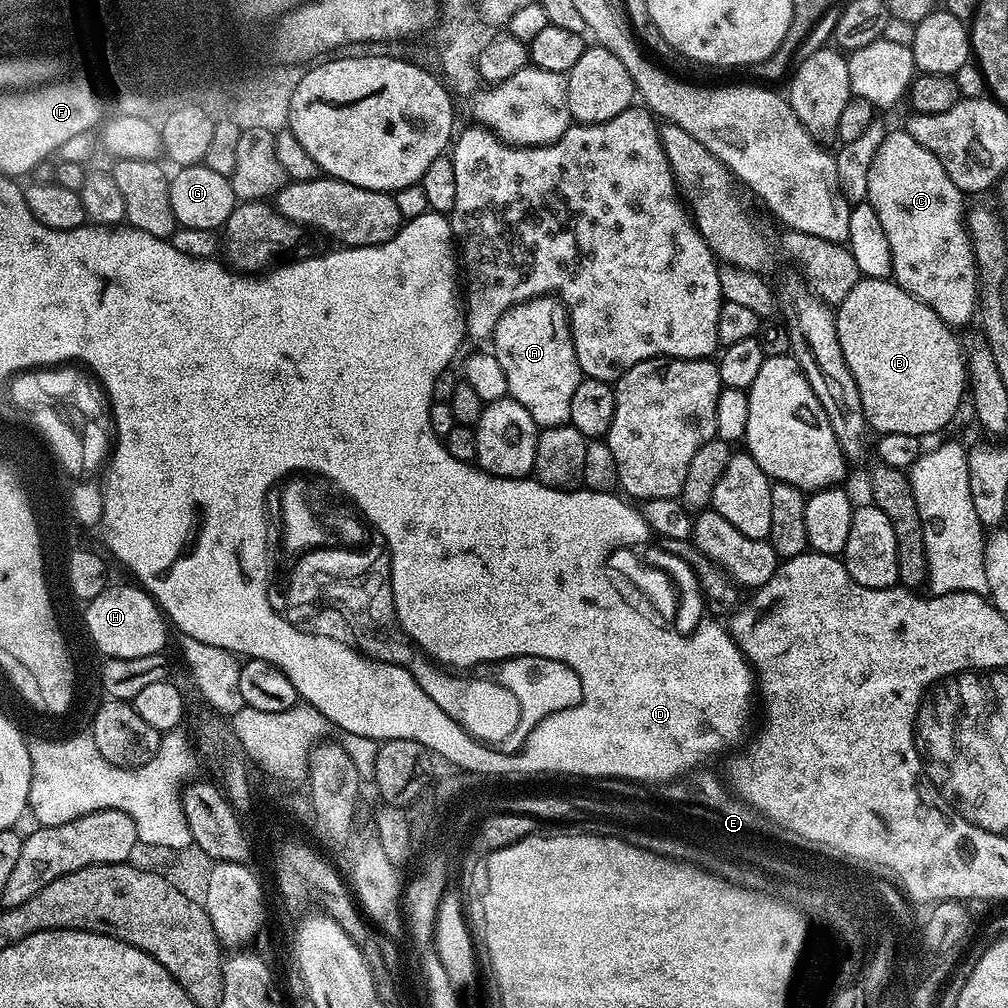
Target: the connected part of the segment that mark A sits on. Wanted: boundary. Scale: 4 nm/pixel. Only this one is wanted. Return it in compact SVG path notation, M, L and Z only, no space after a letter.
M549 294L507 308L500 315L490 344L506 373L508 396L519 402L537 426L545 429L569 423L570 398L578 390L582 373L574 354L568 310L563 303Z

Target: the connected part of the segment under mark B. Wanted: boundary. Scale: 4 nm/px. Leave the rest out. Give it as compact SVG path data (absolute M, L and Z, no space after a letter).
M861 278L854 286L854 290L850 290L850 294L846 294L846 298L835 309L836 329L838 330L838 342L842 346L842 354L846 358L846 366L850 370L850 374L854 374L854 382L858 386L858 394L862 402L862 410L864 417L868 419L868 427L876 434L914 434L921 438L927 438L931 432L943 433L948 423L954 415L954 410L958 407L958 402L966 394L966 356L962 351L962 344L956 341L953 329L942 318L938 318L938 314L934 314L934 310L930 310L930 306L926 306L918 298L914 298L906 290L902 290L891 279L887 280L869 280Z

